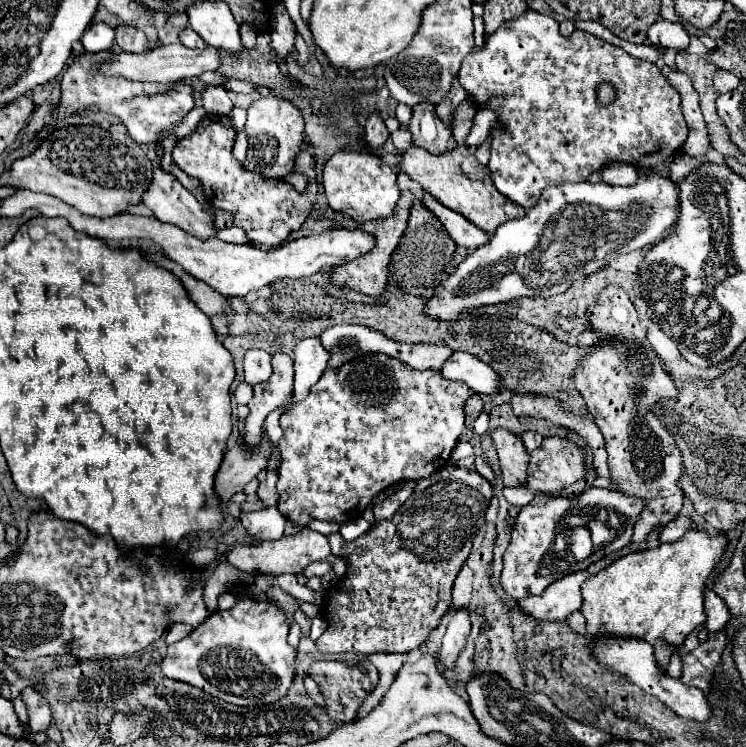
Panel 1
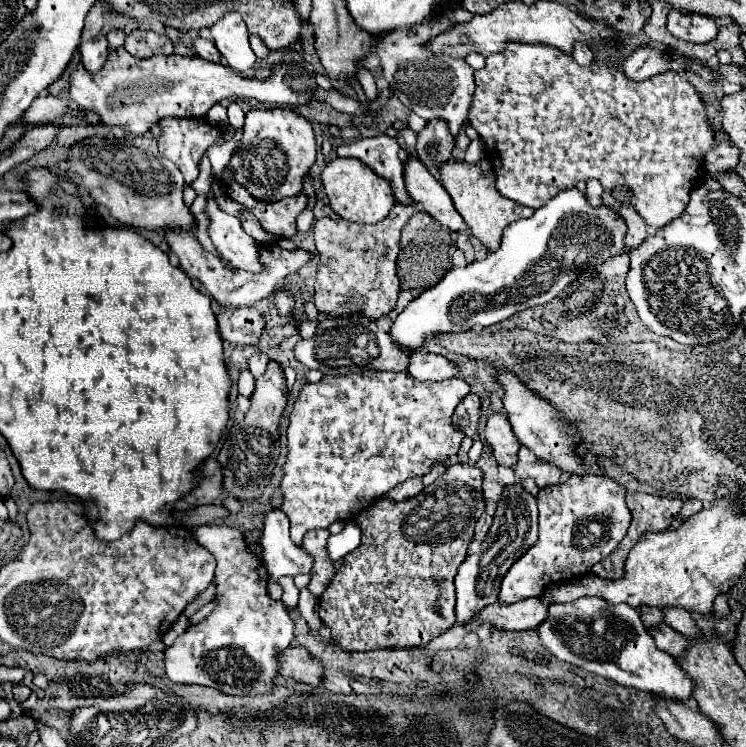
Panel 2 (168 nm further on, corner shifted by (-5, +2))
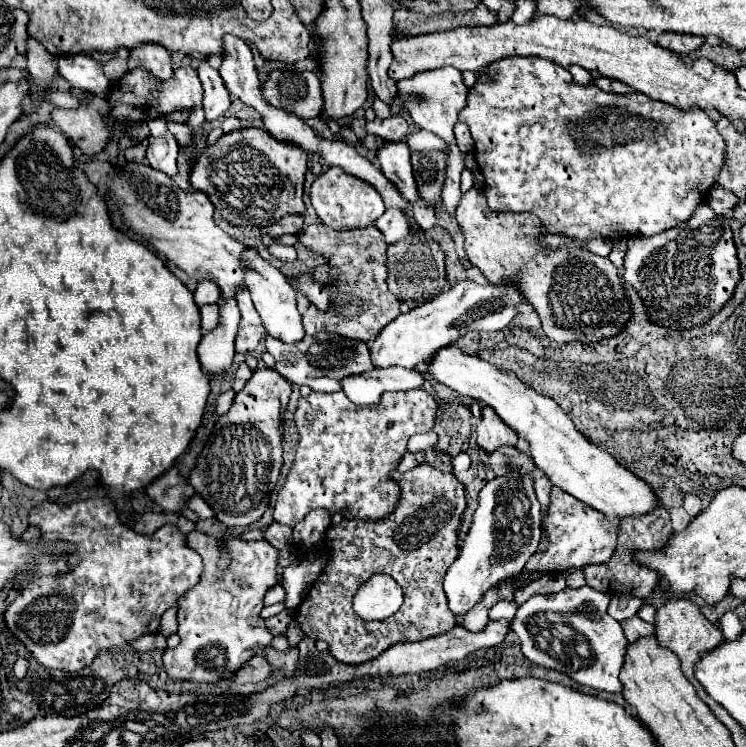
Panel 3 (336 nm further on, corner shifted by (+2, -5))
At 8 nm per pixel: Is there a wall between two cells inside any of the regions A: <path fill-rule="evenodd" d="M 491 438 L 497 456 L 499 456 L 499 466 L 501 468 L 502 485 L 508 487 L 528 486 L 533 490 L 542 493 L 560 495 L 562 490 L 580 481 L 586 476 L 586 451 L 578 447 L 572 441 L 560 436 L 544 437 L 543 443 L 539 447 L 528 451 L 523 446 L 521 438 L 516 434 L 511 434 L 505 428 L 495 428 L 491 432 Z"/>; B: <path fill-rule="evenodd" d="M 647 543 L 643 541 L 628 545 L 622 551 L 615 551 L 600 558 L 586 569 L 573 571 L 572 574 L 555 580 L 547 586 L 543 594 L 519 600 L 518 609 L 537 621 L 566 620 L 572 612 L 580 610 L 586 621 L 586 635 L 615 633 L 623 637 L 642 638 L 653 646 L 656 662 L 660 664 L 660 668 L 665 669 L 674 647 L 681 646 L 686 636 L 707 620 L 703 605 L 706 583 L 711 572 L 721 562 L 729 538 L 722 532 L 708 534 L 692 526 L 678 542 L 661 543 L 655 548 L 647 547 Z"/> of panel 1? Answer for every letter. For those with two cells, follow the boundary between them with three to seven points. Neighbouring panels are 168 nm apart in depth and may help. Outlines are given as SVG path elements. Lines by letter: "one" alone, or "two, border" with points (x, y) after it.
A: two, border (528, 451), (526, 468), (526, 484)
B: two, border (647, 548), (630, 551), (617, 557), (589, 577), (581, 585), (580, 609)

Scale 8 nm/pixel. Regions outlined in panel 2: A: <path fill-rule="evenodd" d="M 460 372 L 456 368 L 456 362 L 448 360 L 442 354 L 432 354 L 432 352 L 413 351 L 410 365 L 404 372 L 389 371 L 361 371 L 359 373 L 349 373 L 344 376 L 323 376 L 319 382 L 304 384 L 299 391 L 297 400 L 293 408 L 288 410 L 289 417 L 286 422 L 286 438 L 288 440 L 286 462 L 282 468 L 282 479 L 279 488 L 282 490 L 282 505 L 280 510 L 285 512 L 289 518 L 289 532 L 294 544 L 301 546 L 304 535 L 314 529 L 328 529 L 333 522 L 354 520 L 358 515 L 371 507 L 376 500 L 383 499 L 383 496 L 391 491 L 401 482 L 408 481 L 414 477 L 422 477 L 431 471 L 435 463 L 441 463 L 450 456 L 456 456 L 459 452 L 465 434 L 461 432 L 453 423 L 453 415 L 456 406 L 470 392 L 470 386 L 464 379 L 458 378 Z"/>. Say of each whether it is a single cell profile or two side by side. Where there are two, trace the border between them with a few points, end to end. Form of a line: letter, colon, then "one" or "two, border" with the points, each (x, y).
A: two, border (407, 370), (411, 375), (421, 380), (441, 381), (457, 377)

